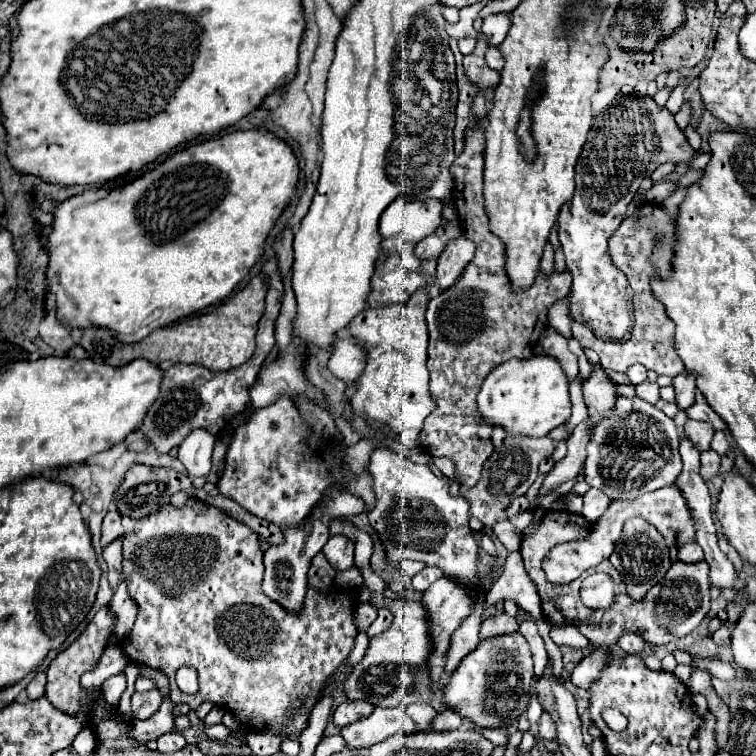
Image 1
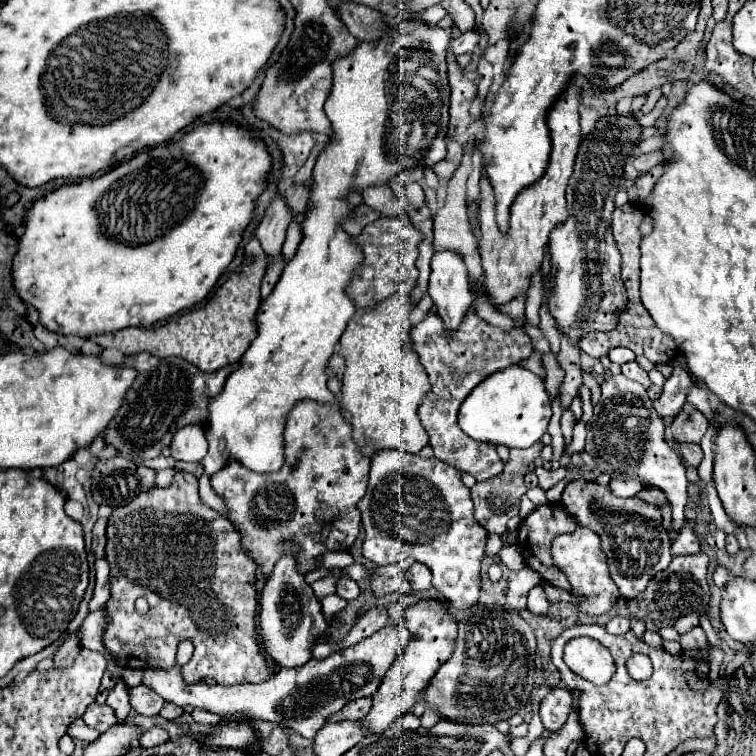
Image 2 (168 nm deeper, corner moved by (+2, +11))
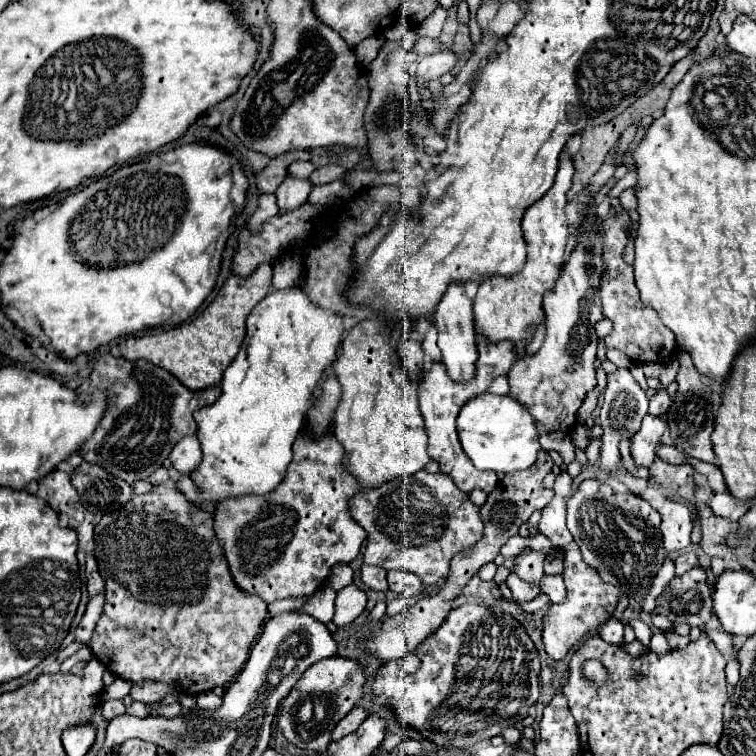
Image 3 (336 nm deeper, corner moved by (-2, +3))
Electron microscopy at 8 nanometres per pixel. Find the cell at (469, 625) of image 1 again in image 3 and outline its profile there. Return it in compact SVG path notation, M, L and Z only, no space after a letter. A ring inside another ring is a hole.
M419 470L413 476L389 480L377 488L359 492L357 498L353 496L353 500L349 500L349 508L351 516L367 532L367 548L363 554L365 564L379 566L385 570L399 568L419 574L427 586L441 586L449 578L449 562L453 560L453 556L465 548L471 548L483 532L479 506L475 506L469 496L453 484L453 478L443 472L429 474L427 470Z

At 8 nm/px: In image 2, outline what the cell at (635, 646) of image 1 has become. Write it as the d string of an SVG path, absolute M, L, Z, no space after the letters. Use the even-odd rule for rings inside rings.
M613 616L609 622L607 622L607 632L611 634L625 634L629 632L629 618L623 618L623 616Z

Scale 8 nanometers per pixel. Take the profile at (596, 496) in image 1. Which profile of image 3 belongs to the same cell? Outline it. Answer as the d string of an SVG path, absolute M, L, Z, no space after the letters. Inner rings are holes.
M647 488L641 494L643 500L653 502L655 508L661 512L663 516L663 524L661 524L661 532L663 532L663 544L667 548L667 552L679 552L685 546L691 544L691 512L687 506L683 506L681 502L673 502L667 500L659 490L655 488Z

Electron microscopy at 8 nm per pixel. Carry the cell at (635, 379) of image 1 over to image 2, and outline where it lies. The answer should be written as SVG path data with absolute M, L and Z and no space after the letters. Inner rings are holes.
M615 348L615 350L611 350L609 352L609 358L611 358L611 362L615 362L615 364L625 364L625 362L631 362L631 360L635 360L635 354L631 352L631 350L627 350L627 348Z

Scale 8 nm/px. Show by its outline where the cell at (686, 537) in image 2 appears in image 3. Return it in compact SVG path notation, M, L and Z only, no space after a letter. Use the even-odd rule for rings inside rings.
M683 552L683 554L675 560L675 566L677 566L677 572L675 572L675 574L679 576L679 574L695 568L697 564L699 564L699 562L697 562L697 554L695 554L695 552Z

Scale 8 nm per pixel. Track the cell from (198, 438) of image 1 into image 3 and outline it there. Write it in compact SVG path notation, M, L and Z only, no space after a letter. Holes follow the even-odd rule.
M185 436L173 446L169 454L173 468L183 474L193 472L201 464L201 458L203 458L203 452L201 452L201 442L197 436Z

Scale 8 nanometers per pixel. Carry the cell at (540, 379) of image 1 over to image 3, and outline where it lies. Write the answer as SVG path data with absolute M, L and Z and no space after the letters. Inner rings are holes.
M485 392L469 400L457 416L457 432L465 454L481 470L505 474L525 470L537 460L537 454L541 450L535 418L527 410L527 406L521 404L517 398L513 398L511 394L497 396Z

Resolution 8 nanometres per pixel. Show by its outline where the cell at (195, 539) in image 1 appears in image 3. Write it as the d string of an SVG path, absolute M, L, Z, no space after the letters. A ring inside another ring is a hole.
M155 486L149 494L135 496L131 504L99 520L93 554L105 580L107 602L89 648L109 672L127 682L175 682L181 692L195 696L215 686L229 688L235 682L267 618L267 604L237 588L213 530L211 512L191 504L177 486Z

